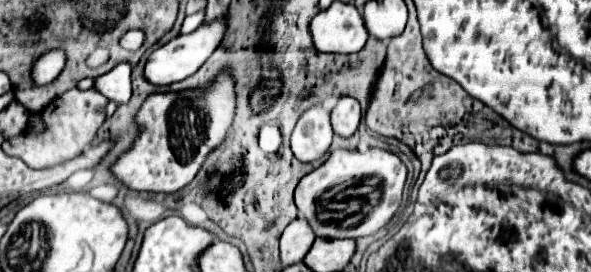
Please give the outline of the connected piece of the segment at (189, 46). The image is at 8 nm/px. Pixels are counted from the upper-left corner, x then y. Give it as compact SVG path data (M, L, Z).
M220 16L220 18L212 20L212 22L200 24L190 34L180 34L180 36L172 38L168 44L164 44L156 52L152 52L152 56L148 58L146 70L144 70L146 80L156 84L156 86L168 86L172 82L180 82L180 80L192 76L208 60L208 56L220 46L220 42L222 42L222 38L226 34L226 28L228 28L228 18Z

